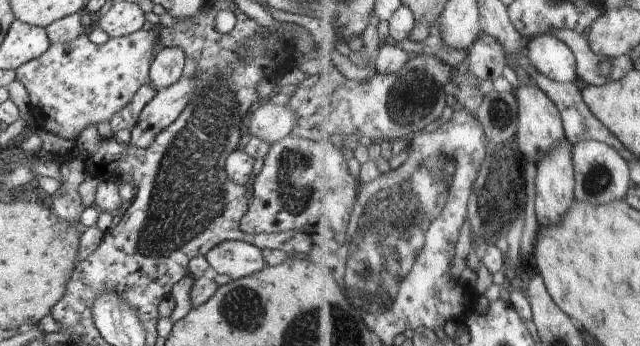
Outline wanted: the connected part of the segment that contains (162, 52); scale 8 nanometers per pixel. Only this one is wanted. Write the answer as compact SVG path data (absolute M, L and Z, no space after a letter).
M181 46L160 48L149 69L150 86L156 91L173 86L183 76L185 58Z

